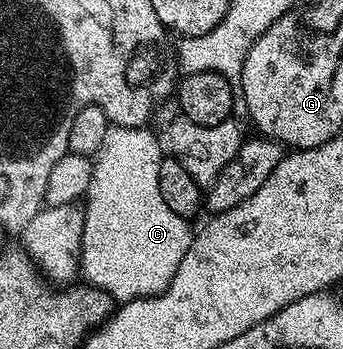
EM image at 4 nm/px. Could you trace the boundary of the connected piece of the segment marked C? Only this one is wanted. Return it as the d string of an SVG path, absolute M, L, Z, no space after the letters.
M112 125L91 167L79 244L79 273L86 284L104 289L112 299L155 297L166 291L191 246L193 229L187 226L188 218L173 215L161 199L157 171L165 149L149 130Z

